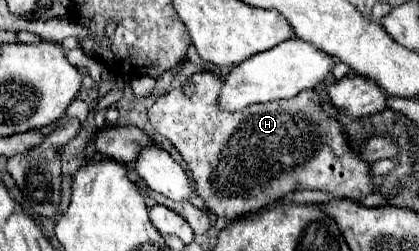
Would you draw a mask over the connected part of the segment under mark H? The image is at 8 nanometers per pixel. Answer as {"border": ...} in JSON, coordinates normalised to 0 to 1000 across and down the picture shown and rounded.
{"border":[[[473,287],[473,295],[463,295],[453,319],[468,335],[468,375],[463,375],[458,390],[444,390],[444,382],[434,375],[430,351],[415,351],[415,359],[406,359],[401,375],[382,382],[382,390],[363,414],[363,430],[353,438],[353,478],[358,478],[363,510],[368,510],[372,526],[382,526],[391,550],[401,550],[406,574],[430,606],[434,637],[449,653],[449,677],[453,677],[453,693],[458,693],[468,773],[477,781],[477,797],[487,797],[492,837],[496,837],[506,861],[558,876],[558,869],[568,869],[568,861],[582,861],[582,853],[611,845],[611,837],[621,837],[621,829],[630,829],[630,821],[644,821],[644,813],[654,813],[659,797],[668,797],[668,789],[678,789],[683,773],[706,765],[706,757],[773,757],[773,765],[797,773],[802,789],[835,789],[835,797],[864,789],[864,781],[874,781],[874,773],[888,765],[893,733],[888,733],[888,701],[883,701],[883,653],[869,645],[864,629],[854,629],[854,614],[840,606],[840,598],[831,590],[831,574],[826,574],[826,526],[816,518],[816,502],[811,502],[797,470],[788,470],[783,454],[768,446],[764,406],[759,406],[759,382],[749,375],[749,359],[726,359],[726,367],[716,367],[716,375],[706,375],[702,390],[687,390],[687,398],[654,398],[654,406],[640,406],[640,414],[601,414],[601,422],[592,422],[592,430],[582,430],[582,438],[573,438],[573,446],[535,446],[535,438],[516,430],[516,382],[520,382],[525,335],[530,335],[525,311],[516,311],[516,303],[501,295],[501,287]]]}

